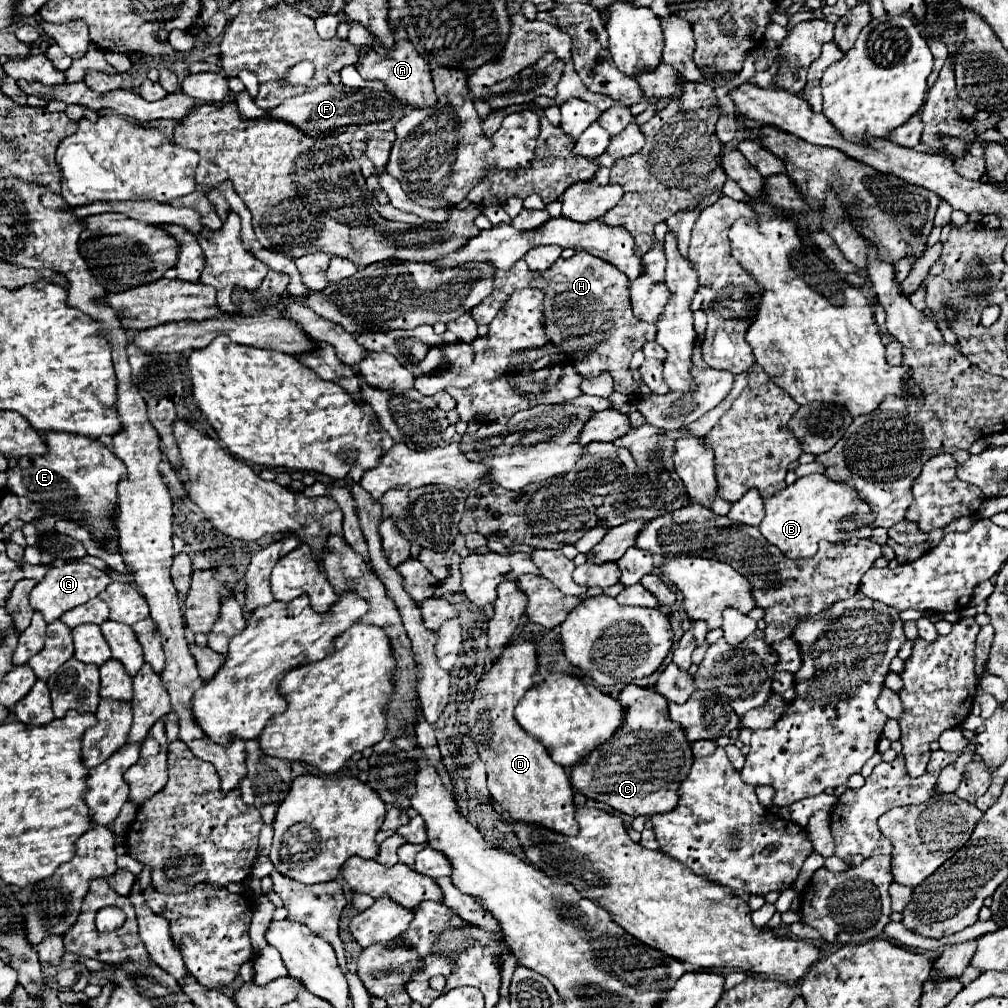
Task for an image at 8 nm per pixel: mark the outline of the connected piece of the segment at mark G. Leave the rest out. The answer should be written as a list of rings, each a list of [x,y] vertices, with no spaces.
[[[61,561],[55,563],[47,575],[33,587],[31,591],[31,607],[35,611],[41,611],[47,623],[53,623],[55,619],[59,619],[65,611],[87,603],[89,599],[97,597],[101,591],[105,591],[105,587],[111,583],[111,577],[107,573],[103,573],[101,569],[87,565],[83,561]]]

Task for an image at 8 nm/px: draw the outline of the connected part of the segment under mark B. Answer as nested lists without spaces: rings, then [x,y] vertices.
[[[813,473],[787,485],[771,499],[765,499],[765,519],[759,529],[763,537],[779,547],[779,551],[791,559],[813,557],[819,541],[851,543],[857,545],[863,539],[871,539],[875,515],[867,501],[863,501],[857,489],[849,483],[833,481],[823,473]]]

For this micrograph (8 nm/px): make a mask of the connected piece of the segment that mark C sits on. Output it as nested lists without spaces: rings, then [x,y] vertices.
[[[627,685],[619,693],[619,703],[625,707],[625,719],[619,727],[621,735],[645,731],[647,737],[643,737],[635,745],[619,747],[619,731],[615,731],[609,741],[601,743],[573,767],[571,783],[585,797],[607,803],[609,807],[633,817],[667,813],[679,803],[677,789],[689,775],[689,769],[693,765],[693,753],[691,743],[687,741],[687,733],[679,723],[673,723],[669,719],[667,699],[653,687]]]

